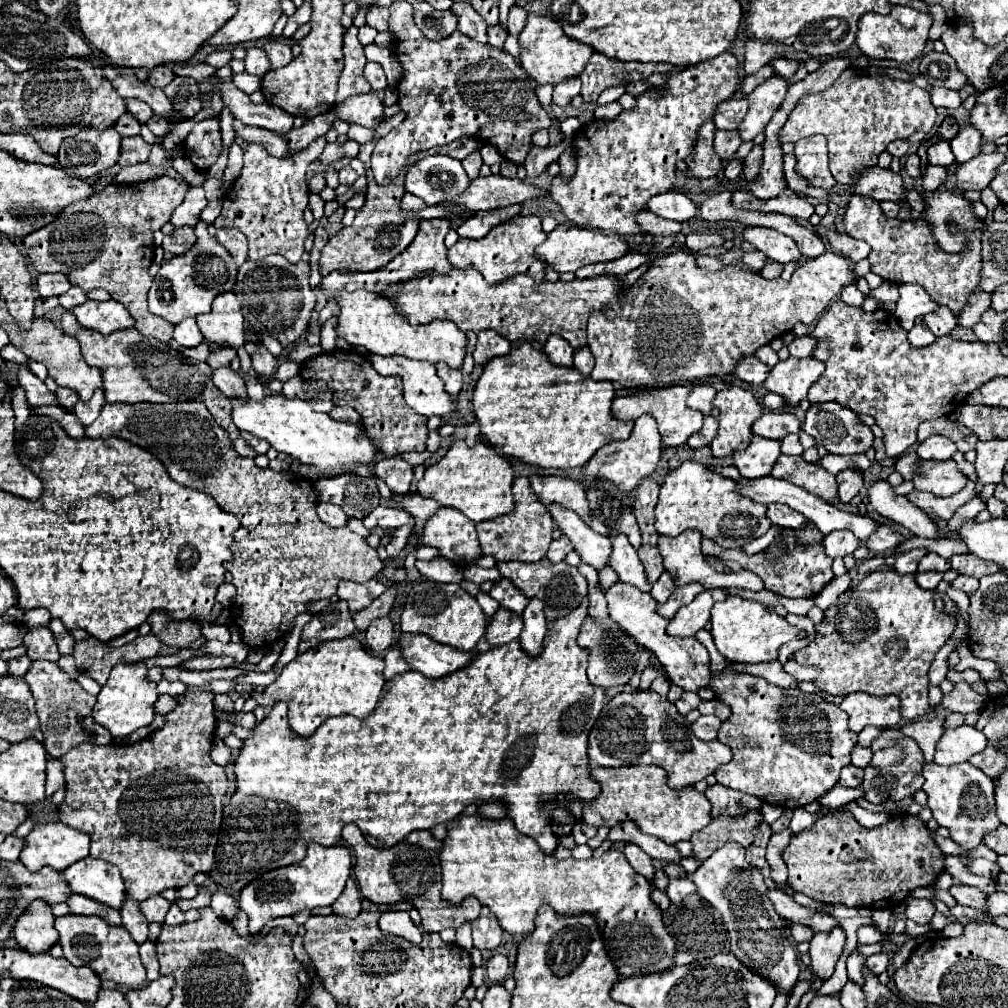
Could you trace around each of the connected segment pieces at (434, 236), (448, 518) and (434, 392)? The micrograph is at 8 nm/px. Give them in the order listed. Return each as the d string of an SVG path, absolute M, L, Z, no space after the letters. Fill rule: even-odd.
M432 219L432 221L420 221L420 229L418 235L414 237L412 245L408 249L404 249L404 253L400 253L398 257L394 257L384 269L374 271L374 273L348 273L348 271L334 271L326 277L322 277L320 289L324 291L356 291L356 289L368 289L368 291L384 291L388 289L388 285L398 285L404 281L410 281L412 277L424 277L424 273L440 273L446 275L452 265L446 259L446 247L444 247L444 237L446 233L452 229L452 221L448 219Z
M442 507L426 521L420 543L438 549L442 559L454 563L470 563L482 557L482 549L476 537L476 525L452 507Z
M374 357L376 361L370 361L372 367L380 373L380 375L400 375L403 383L404 401L420 415L424 417L432 417L432 415L450 415L454 411L454 401L450 399L450 395L444 391L444 383L440 381L440 377L436 375L436 369L432 363L428 361L414 361L414 359L404 359L404 357Z

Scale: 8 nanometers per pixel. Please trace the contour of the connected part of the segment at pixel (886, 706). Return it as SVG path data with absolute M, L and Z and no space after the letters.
M852 693L840 703L840 709L848 715L848 725L854 733L868 725L892 729L900 721L900 699L896 695L872 697L868 693Z

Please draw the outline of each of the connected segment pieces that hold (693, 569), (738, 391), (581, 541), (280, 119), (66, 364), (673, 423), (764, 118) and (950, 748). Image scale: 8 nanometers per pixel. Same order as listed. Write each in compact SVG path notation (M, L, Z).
M696 529L684 531L678 537L660 537L658 541L658 549L660 555L664 557L664 567L666 571L674 577L676 585L688 585L688 583L700 583L704 589L714 589L723 587L742 587L742 589L752 589L752 591L762 591L764 584L760 577L755 573L740 569L726 573L725 571L718 572L704 557L702 549L700 549L700 541L702 541L702 533Z
M734 385L720 391L712 405L720 411L718 437L710 445L712 455L722 459L734 451L746 449L752 439L752 423L762 415L762 407L754 395Z
M552 505L550 515L560 527L560 531L574 543L584 563L592 565L598 571L608 565L608 557L612 553L612 543L608 537L594 533L576 513L560 509L560 505Z
M216 75L210 77L210 83L216 87L220 85L222 89L222 101L224 107L230 107L234 117L240 119L244 125L254 125L254 127L262 127L268 131L276 131L276 133L288 133L294 129L294 117L288 117L288 113L284 113L284 109L276 107L276 105L254 105L250 101L250 97L246 93L242 93L240 89L236 89L236 85L230 79L218 79Z
M34 319L30 331L20 331L16 323L2 323L6 333L10 335L10 343L26 353L28 359L42 363L48 369L48 375L58 383L58 387L72 389L82 401L90 399L96 389L102 389L102 373L100 369L90 367L82 353L76 337L66 335L62 329L58 329L50 319Z
M666 387L666 389L656 389L656 391L640 391L634 395L626 395L626 397L616 397L612 401L612 415L614 419L620 421L634 421L640 415L652 415L658 423L658 431L662 435L662 443L666 447L682 447L686 445L690 433L698 433L700 425L702 425L702 413L688 409L686 405L686 397L690 393L690 387Z
M774 75L748 95L750 109L744 121L738 125L738 133L742 141L752 141L758 133L764 133L764 127L772 119L774 111L780 107L786 91L788 91L786 79Z
M960 725L948 729L936 743L936 765L956 765L968 761L972 755L980 753L986 747L986 737L976 727Z

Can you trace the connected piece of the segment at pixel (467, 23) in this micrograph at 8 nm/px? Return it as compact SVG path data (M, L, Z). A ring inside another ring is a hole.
M454 3L452 11L458 15L458 31L464 33L466 37L472 37L478 43L486 43L488 41L488 25L486 21L472 9L472 5L468 3Z

